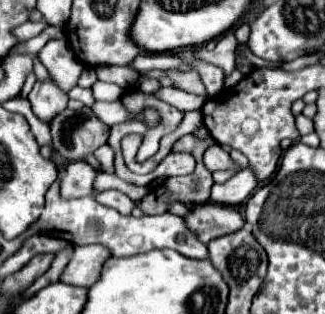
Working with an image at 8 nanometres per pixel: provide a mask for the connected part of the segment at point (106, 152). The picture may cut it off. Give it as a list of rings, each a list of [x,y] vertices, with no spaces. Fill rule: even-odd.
[[[104,144],[102,148],[98,148],[98,150],[94,152],[94,156],[100,160],[100,164],[102,164],[102,168],[106,173],[114,173],[115,153],[108,144]]]

